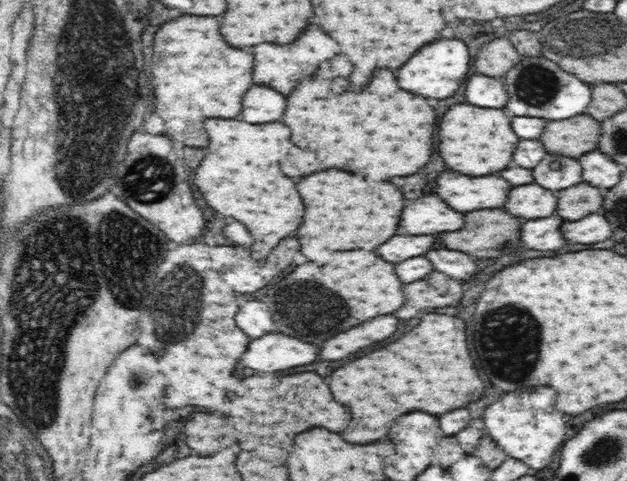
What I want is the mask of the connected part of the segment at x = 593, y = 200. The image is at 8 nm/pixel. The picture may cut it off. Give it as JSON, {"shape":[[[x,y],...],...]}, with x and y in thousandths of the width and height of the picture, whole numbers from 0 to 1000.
{"shape":[[[931,376],[887,401],[890,420],[887,445],[900,457],[925,457],[960,432],[963,412],[960,399]]]}

